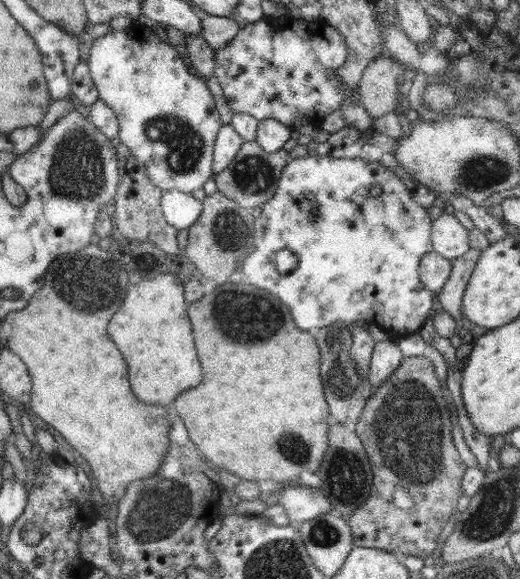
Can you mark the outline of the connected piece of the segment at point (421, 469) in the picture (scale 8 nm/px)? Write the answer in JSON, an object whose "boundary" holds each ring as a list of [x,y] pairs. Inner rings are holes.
{"boundary":[[[423,356],[403,357],[403,361],[398,365],[398,368],[380,384],[366,401],[364,410],[356,423],[355,432],[366,450],[374,478],[372,490],[366,502],[360,508],[353,511],[350,520],[347,522],[351,528],[354,547],[378,548],[390,553],[395,553],[398,550],[400,554],[414,556],[420,559],[432,556],[434,550],[439,547],[438,536],[442,534],[442,529],[450,516],[457,512],[458,498],[463,496],[461,481],[467,467],[461,460],[460,454],[453,444],[451,416],[440,386],[441,384],[438,382],[438,378],[434,373],[434,365],[430,360]]]}

